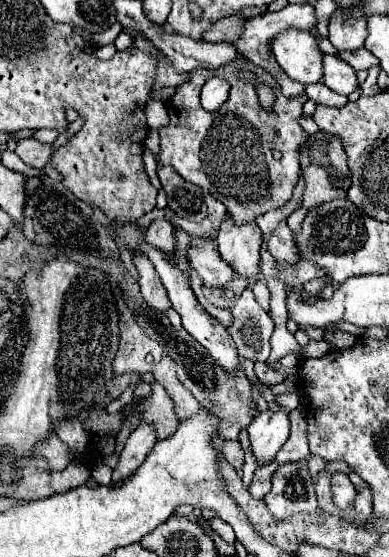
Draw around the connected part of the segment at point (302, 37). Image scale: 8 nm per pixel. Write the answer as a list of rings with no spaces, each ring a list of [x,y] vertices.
[[[286,29],[272,39],[272,53],[286,75],[300,83],[318,83],[322,77],[320,49],[304,29]]]

